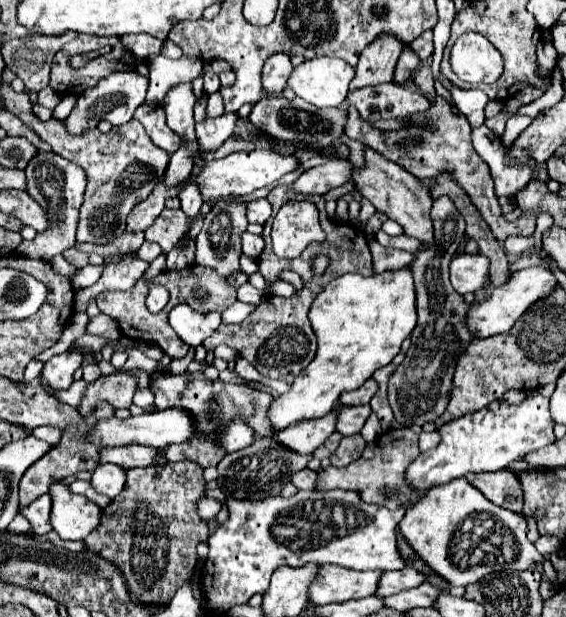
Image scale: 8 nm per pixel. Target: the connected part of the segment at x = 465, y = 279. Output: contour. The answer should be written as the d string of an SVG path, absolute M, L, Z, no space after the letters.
M479 253L457 255L451 261L451 285L461 295L489 287L489 259Z

